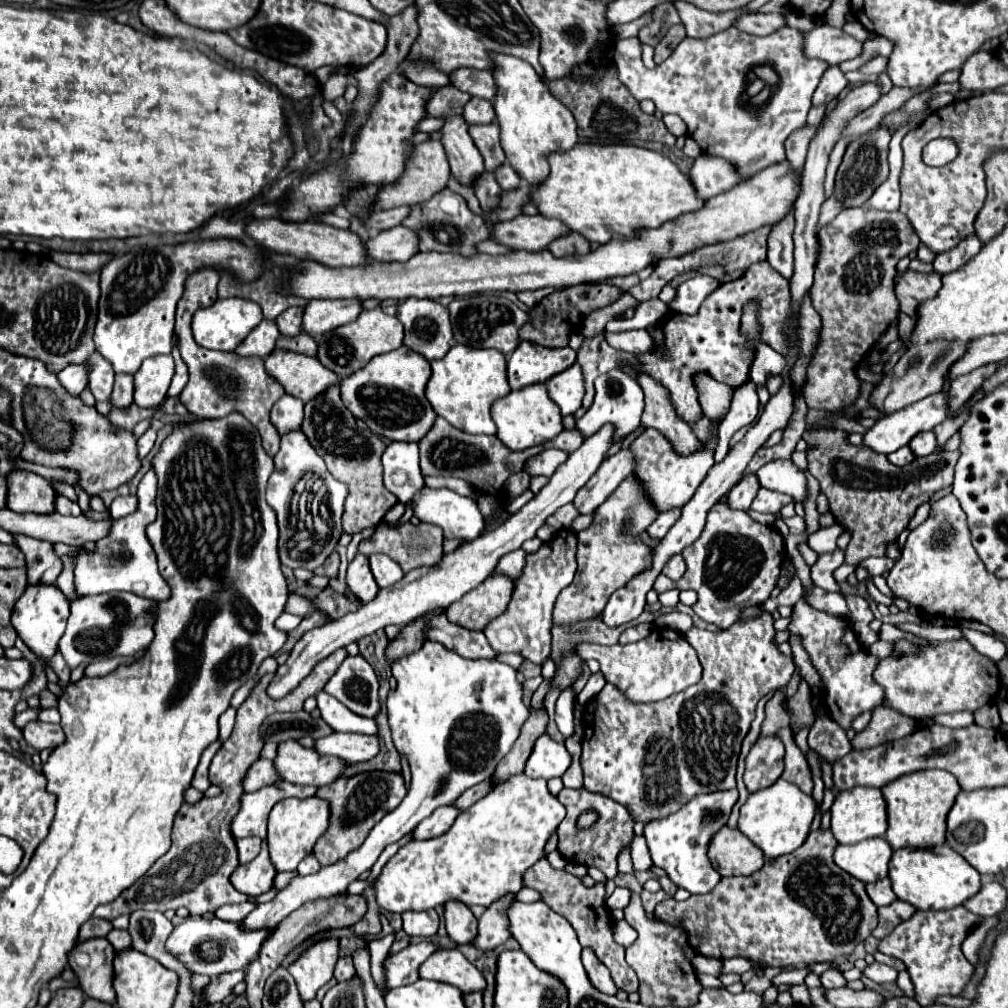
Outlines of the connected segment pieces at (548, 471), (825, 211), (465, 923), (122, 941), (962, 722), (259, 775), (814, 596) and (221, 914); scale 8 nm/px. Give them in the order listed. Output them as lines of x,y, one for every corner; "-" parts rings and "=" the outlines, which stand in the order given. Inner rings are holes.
542,450
540,454
532,456
524,470
530,472
530,476
552,476
556,472
556,468
568,458
566,450
=
830,196
828,200
824,200
824,204
822,204
822,208
820,208
820,220
818,220
818,226
816,226
816,228
826,226
840,210
842,210
842,206
840,206
838,202
834,202
832,196
=
458,900
446,902
446,906
444,906
444,920
446,920
448,936
456,944
470,944
470,940
474,940
474,936
478,932
478,920
468,910
468,906
464,906
=
114,928
106,938
108,938
108,942
110,942
116,950
122,950
122,948
126,948
126,946
132,944
128,930
118,930
118,928
=
956,712
956,714
938,714
932,716
934,724
940,726
948,726
948,728
962,728
962,726
970,726
974,724
974,716
970,712
=
256,760
254,768
250,768
248,776
246,776
246,784
244,784
244,792
254,792
260,790
262,786
270,786
276,784
280,780
280,774
274,768
272,760
=
812,586
808,592
806,592
806,600
810,606
818,608
818,610
824,610
824,612
830,612
838,618
848,618
850,612
848,612
848,606
846,606
846,600
840,596
840,594
832,594
832,592
826,592
818,586
=
244,902
244,904
224,904
220,908
214,910
214,916
216,918
222,918
222,920
232,920
232,922
238,922
242,918
246,918
246,914
250,914
250,910
254,910
256,904
254,902

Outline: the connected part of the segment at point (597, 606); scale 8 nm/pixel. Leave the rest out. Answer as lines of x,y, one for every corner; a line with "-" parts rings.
628,476
612,492
612,496
594,512
594,524
588,530
578,532
576,578
558,596
558,602
554,608
554,624
574,624
574,622
582,622
582,620
600,616
608,598
612,596
612,592
618,590
620,586
624,586
630,580
630,576
634,576
634,572
642,572
642,568
646,568
646,560
650,560
650,548
638,538
638,534
644,532
656,520
656,516
658,516
658,512
654,512
654,508
650,508
650,504
646,504
646,500
642,500
642,496
638,496
638,484
634,484
634,476

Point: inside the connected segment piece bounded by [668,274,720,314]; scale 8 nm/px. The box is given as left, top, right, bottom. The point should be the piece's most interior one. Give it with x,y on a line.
689,295

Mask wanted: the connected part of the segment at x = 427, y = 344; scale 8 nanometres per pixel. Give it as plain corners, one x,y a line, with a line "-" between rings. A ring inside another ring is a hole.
408,298
398,306
396,318
404,326
404,344
422,354
426,360
436,360
446,356
450,350
452,328
450,316
442,304
436,300
-
402,310
402,318
400,318

